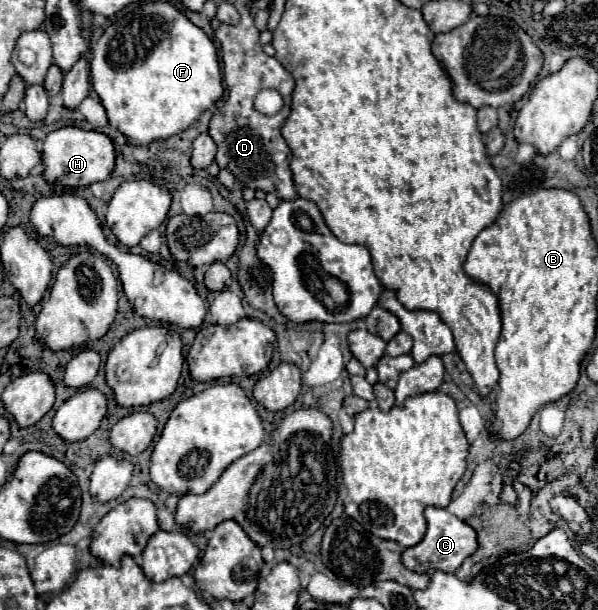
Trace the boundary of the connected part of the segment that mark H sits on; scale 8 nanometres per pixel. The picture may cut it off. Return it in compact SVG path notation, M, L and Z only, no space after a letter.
M65 126L53 130L43 140L43 162L45 172L43 178L47 182L57 182L63 186L79 188L89 186L99 180L107 180L115 168L115 144L113 140L97 130L83 130L77 126Z

